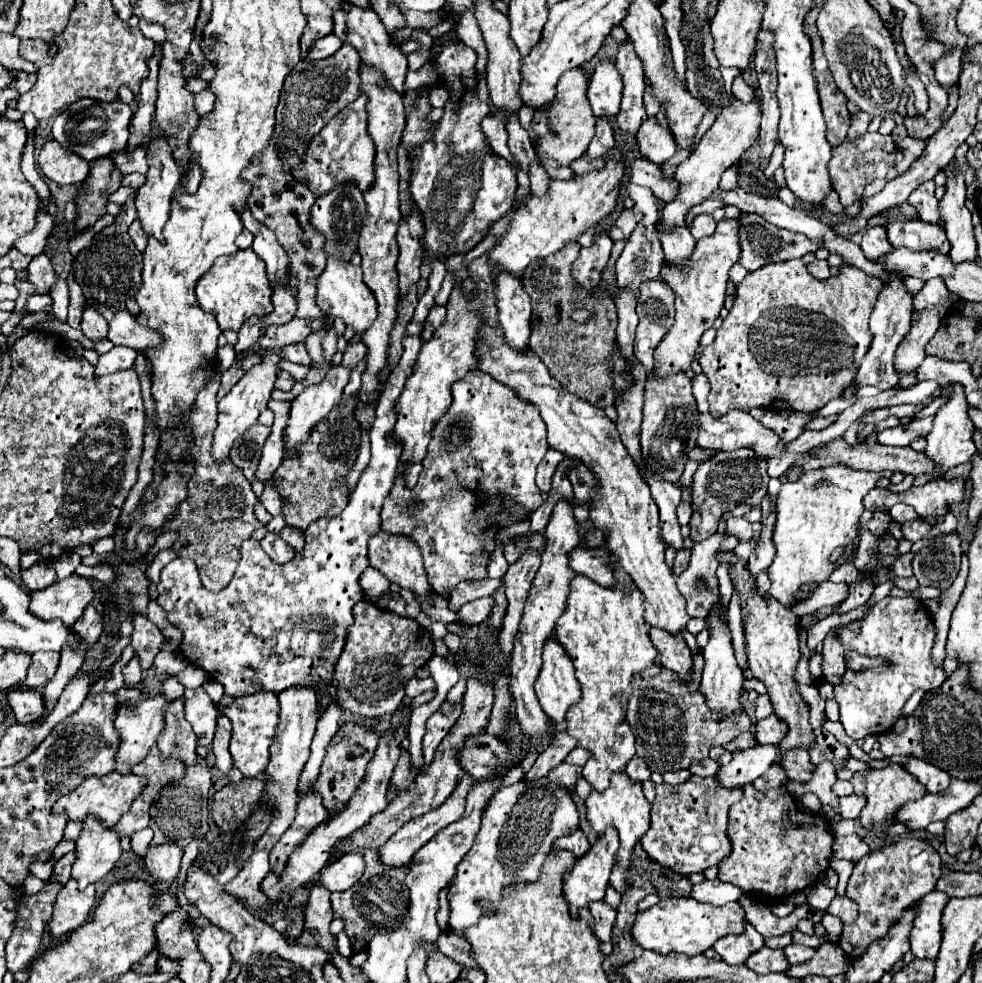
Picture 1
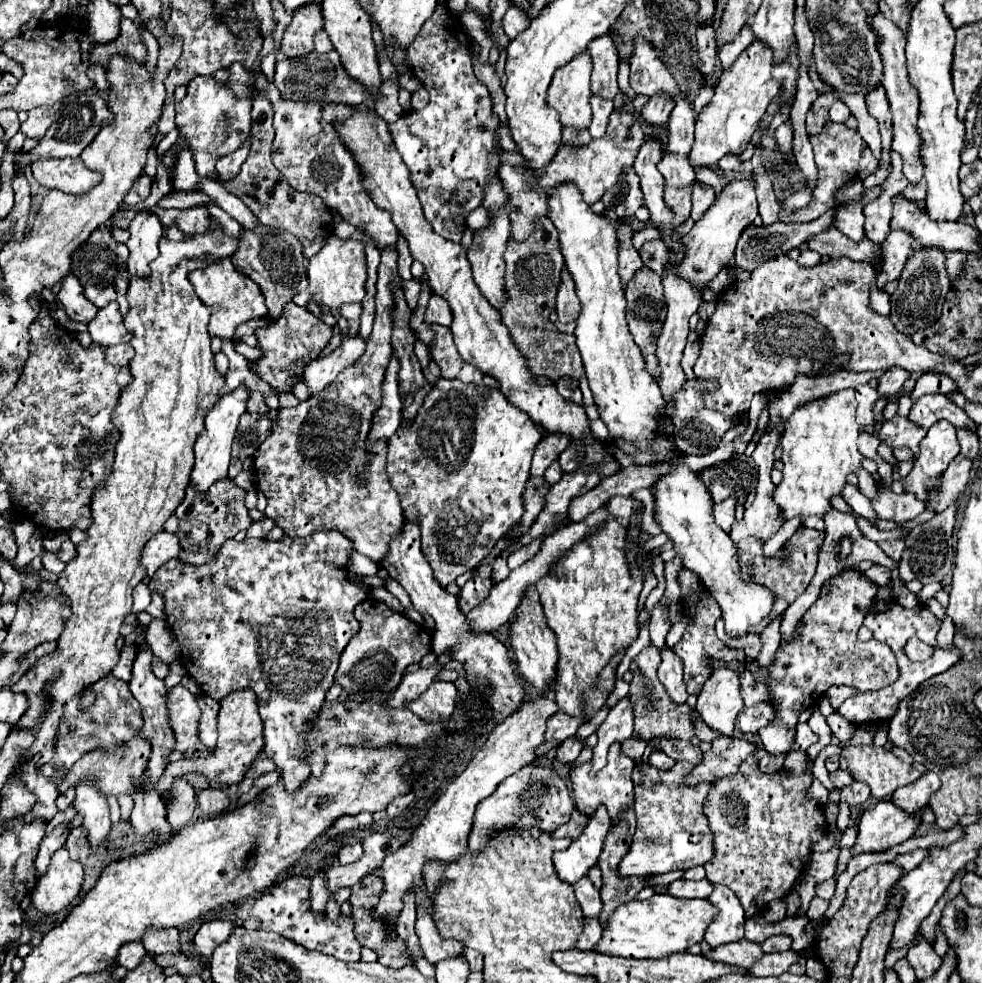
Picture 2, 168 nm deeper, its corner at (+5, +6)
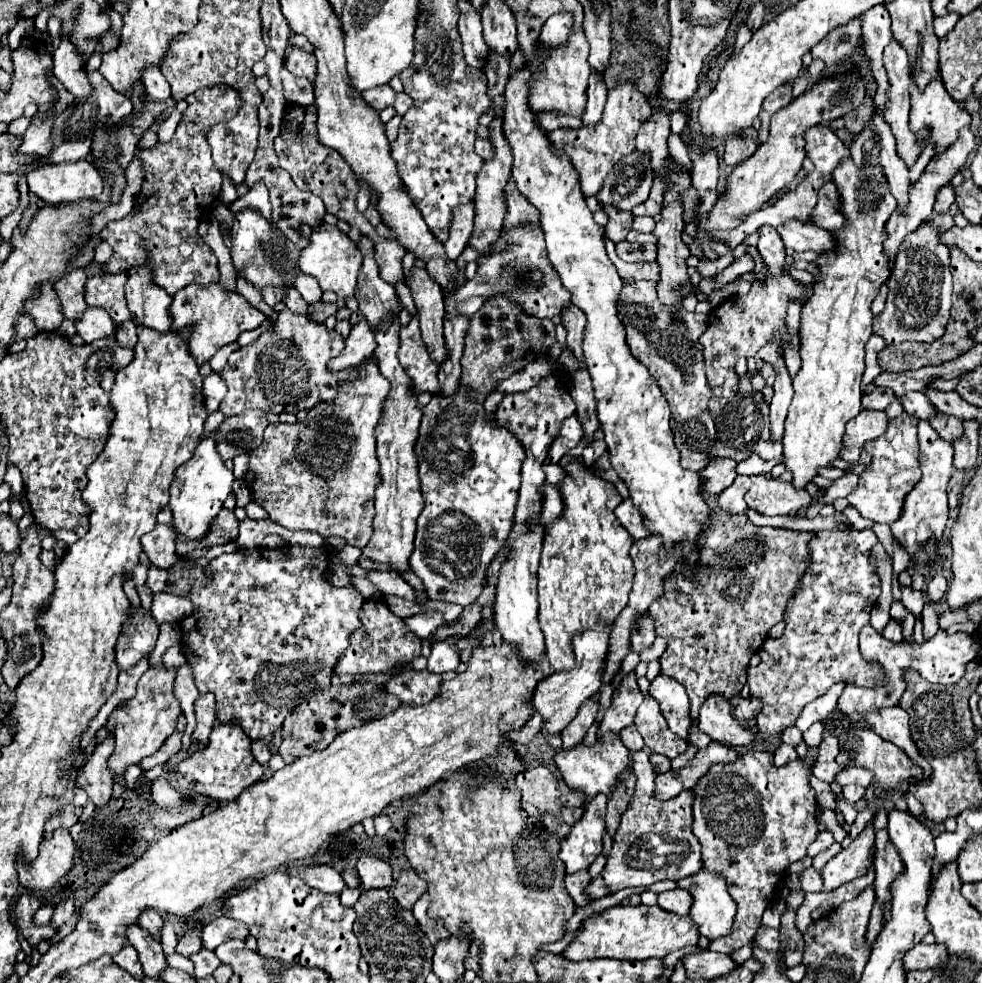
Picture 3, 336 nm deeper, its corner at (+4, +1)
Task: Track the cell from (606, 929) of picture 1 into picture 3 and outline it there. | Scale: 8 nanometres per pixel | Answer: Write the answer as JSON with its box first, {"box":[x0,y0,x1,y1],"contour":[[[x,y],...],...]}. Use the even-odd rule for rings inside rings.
{"box":[564,870,590,906],"contour":[[[582,870],[582,872],[578,872],[578,874],[566,874],[564,876],[564,886],[566,886],[566,890],[568,890],[568,894],[572,896],[572,900],[574,900],[574,904],[576,906],[586,906],[586,904],[590,904],[588,900],[586,900],[586,896],[584,896],[584,888],[590,884],[590,874],[588,874],[588,870]]]}

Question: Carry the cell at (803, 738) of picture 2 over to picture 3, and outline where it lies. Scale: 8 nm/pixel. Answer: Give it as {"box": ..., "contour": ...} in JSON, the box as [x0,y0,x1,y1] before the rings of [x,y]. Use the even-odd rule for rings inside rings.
{"box":[780,726,802,746],"contour":[[[788,726],[782,734],[780,734],[782,742],[784,744],[790,744],[790,746],[798,746],[802,742],[802,732],[796,728],[796,726]]]}

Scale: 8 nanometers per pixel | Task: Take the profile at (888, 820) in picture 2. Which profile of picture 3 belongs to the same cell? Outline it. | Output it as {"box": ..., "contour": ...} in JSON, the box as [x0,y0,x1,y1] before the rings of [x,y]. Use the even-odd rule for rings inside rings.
{"box":[822,822,874,892],"contour":[[[872,822],[866,826],[866,830],[850,844],[850,848],[840,850],[832,860],[826,862],[822,868],[822,892],[836,890],[838,886],[862,876],[868,872],[868,866],[874,862],[870,848],[874,846],[874,828]]]}

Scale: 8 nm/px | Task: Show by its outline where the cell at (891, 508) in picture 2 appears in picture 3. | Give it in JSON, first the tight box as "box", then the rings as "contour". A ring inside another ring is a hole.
{"box":[848,412,920,524],"contour":[[[902,412],[902,416],[892,418],[888,422],[888,430],[876,438],[866,442],[866,452],[872,456],[870,466],[858,476],[858,486],[852,494],[848,494],[848,502],[868,520],[892,524],[898,520],[902,512],[902,504],[906,494],[920,480],[920,450],[918,450],[918,418],[910,418],[910,414]]]}

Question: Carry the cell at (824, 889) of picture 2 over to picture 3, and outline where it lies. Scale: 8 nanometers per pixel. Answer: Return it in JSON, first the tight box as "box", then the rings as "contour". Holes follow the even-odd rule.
{"box":[800,866,822,892],"contour":[[[814,866],[806,868],[806,870],[800,874],[800,886],[804,888],[804,892],[818,892],[818,890],[822,890],[822,878],[820,878],[820,874],[816,872]]]}

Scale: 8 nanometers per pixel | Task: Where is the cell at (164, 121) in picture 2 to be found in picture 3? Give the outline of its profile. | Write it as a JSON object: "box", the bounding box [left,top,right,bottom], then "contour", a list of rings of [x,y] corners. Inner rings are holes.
{"box":[142,66,170,98],"contour":[[[146,66],[146,70],[142,70],[142,82],[152,98],[170,98],[170,86],[166,84],[166,78],[162,76],[158,66]]]}

